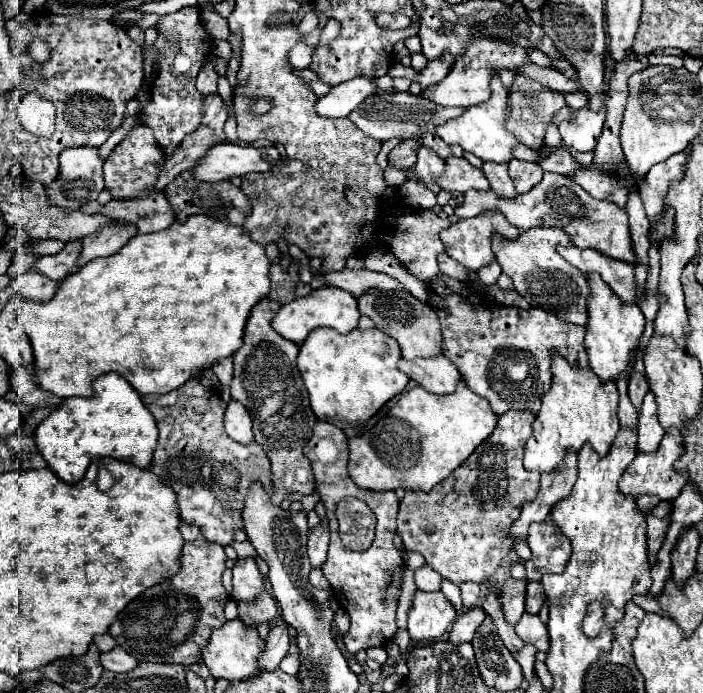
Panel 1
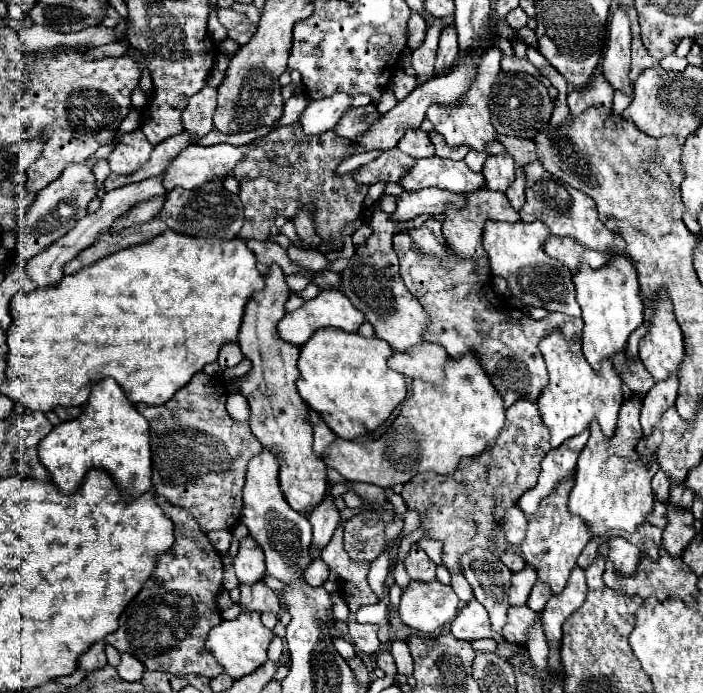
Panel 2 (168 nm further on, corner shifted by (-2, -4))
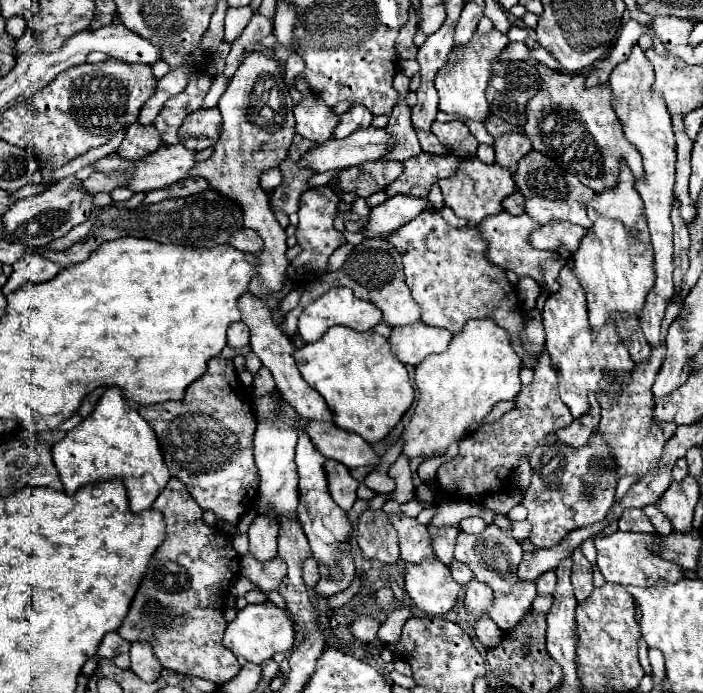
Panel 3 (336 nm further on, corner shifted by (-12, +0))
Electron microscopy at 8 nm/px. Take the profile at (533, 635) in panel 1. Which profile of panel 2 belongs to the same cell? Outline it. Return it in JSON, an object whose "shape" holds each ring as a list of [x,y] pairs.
{"shape":[[[520,605],[518,609],[510,609],[508,623],[504,629],[504,639],[516,645],[526,645],[528,641],[528,629],[538,619],[538,613],[534,613],[528,605]]]}

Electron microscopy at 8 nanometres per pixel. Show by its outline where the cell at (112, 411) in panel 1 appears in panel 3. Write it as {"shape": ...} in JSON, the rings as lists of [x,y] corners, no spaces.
{"shape":[[[110,387],[100,398],[96,409],[54,445],[52,457],[68,495],[76,493],[88,483],[120,479],[128,491],[132,513],[150,509],[172,477],[164,465],[152,427],[126,403],[122,391],[116,387]]]}

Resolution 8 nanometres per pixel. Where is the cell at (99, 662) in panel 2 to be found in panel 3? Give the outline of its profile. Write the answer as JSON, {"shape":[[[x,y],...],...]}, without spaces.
{"shape":[[[108,633],[98,649],[98,657],[106,657],[112,659],[118,653],[128,653],[130,651],[130,643],[126,639],[122,639],[118,633]]]}

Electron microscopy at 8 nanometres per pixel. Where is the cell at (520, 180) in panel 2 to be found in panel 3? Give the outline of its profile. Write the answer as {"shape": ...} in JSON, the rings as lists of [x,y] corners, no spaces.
{"shape":[[[512,193],[510,197],[504,199],[504,211],[508,211],[510,215],[522,215],[522,197],[518,193]]]}

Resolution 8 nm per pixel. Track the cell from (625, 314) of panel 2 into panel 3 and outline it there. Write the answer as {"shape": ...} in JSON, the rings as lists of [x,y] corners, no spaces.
{"shape":[[[620,161],[618,183],[612,189],[604,189],[602,193],[596,193],[586,203],[586,211],[588,211],[588,217],[594,221],[594,225],[586,231],[572,261],[574,261],[574,275],[578,277],[586,293],[590,325],[598,327],[598,325],[604,325],[608,319],[614,319],[616,311],[636,313],[636,315],[642,311],[644,297],[648,289],[652,289],[654,285],[654,257],[652,257],[652,247],[644,245],[644,237],[648,235],[648,229],[642,217],[642,199],[634,189],[634,175],[624,161]]]}

